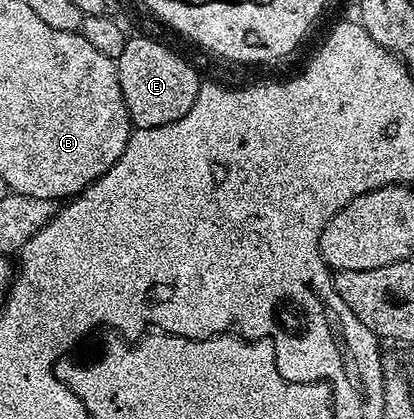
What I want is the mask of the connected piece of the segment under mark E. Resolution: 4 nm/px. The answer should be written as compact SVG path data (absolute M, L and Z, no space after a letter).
M148 36L125 39L116 69L122 98L128 107L128 118L136 128L166 126L185 116L190 106L194 106L202 83L202 77L178 53Z

